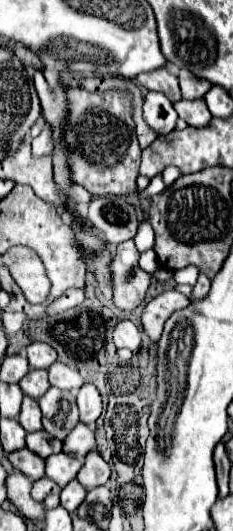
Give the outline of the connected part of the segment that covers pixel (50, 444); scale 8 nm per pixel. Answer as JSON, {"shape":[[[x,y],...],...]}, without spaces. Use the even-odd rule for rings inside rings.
{"shape":[[[40,429],[34,433],[26,435],[26,445],[30,451],[34,451],[36,455],[40,455],[42,459],[46,459],[52,453],[60,453],[62,451],[62,441],[54,439],[48,431]]]}

